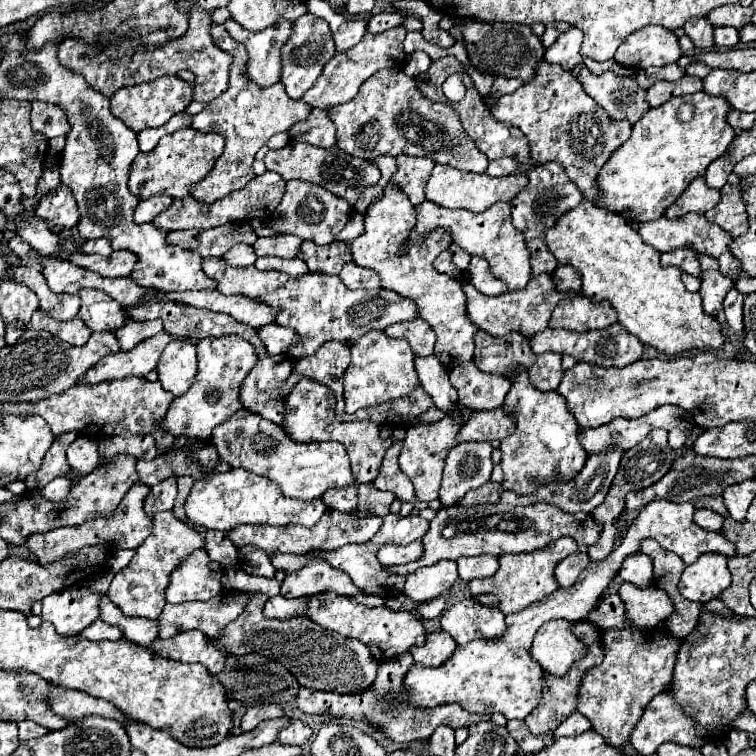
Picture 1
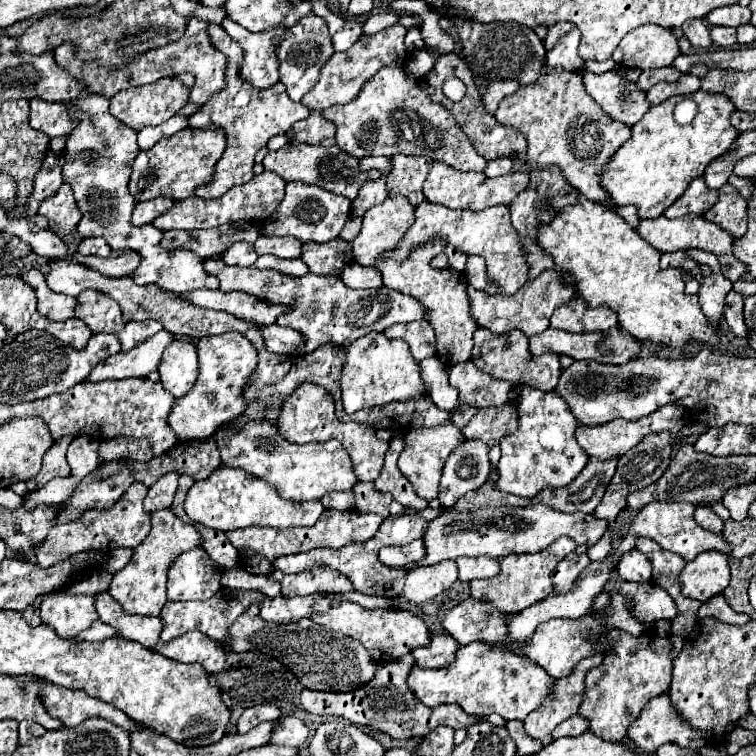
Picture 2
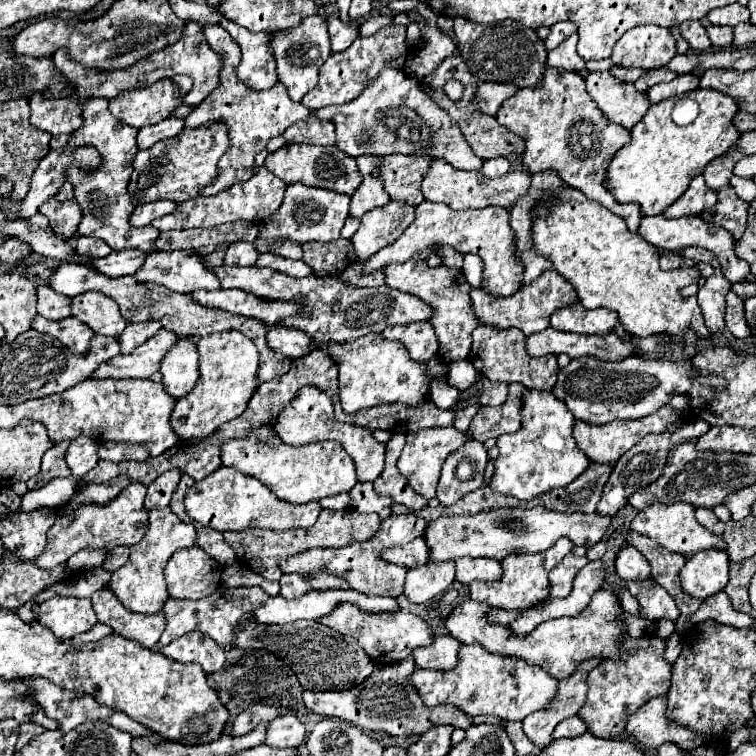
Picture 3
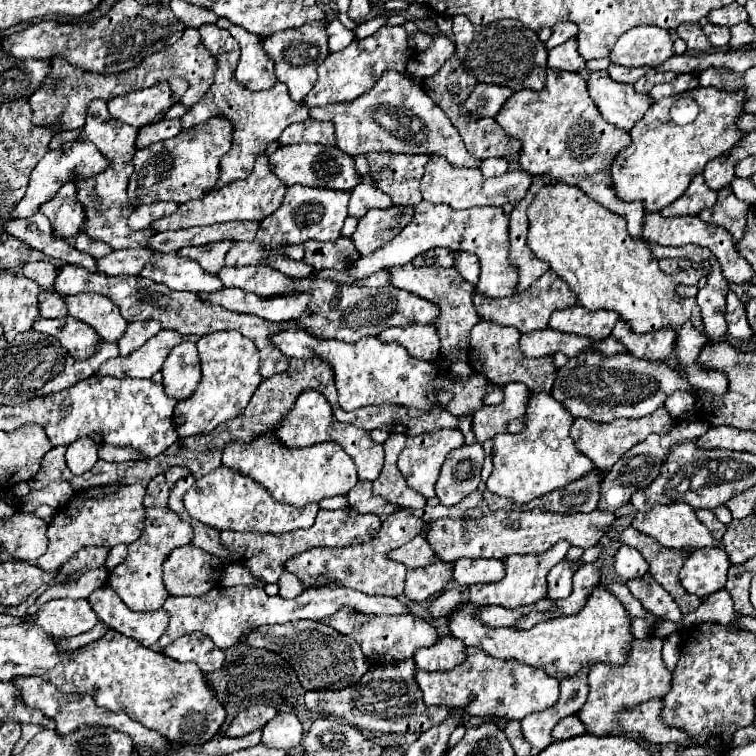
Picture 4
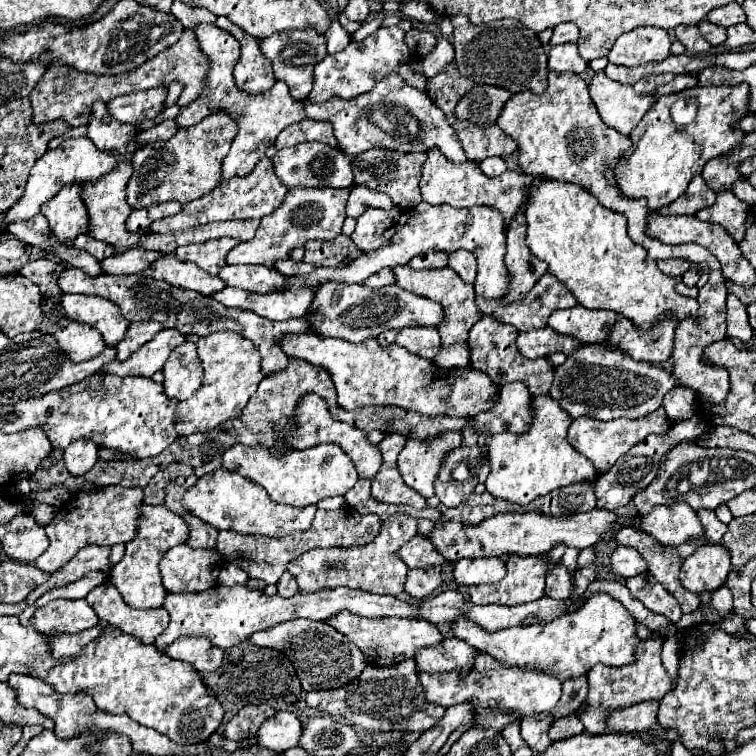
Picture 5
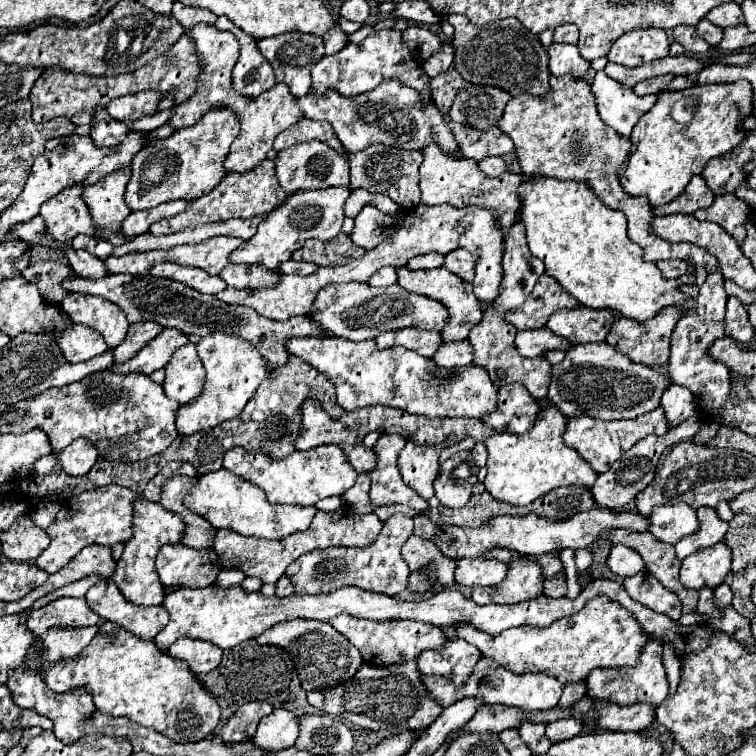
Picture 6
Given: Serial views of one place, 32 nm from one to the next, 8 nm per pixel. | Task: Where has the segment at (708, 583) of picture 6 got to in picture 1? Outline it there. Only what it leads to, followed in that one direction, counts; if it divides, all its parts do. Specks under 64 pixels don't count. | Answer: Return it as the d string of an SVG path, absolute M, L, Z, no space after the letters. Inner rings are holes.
M704 554L694 564L686 566L680 578L680 594L686 600L706 604L718 598L730 586L730 570L720 554Z

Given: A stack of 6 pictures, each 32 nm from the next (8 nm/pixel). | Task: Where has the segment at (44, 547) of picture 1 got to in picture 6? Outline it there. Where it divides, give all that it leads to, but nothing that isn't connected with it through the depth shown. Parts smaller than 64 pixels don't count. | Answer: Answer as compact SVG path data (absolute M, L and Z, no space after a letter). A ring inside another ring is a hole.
M110 484L106 488L82 492L76 498L61 502L56 520L46 530L46 534L50 536L50 546L36 558L36 566L46 570L48 574L54 574L62 566L66 566L84 546L90 546L90 544L112 546L118 542L128 542L132 538L134 502L140 498L142 498L142 492Z

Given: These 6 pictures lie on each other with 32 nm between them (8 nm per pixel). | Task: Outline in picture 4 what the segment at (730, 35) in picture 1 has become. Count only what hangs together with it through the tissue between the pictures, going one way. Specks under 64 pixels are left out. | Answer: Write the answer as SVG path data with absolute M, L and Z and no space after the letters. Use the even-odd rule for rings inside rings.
M704 22L702 26L704 34L708 36L708 40L712 42L712 46L726 46L730 42L730 28L728 26L716 26L710 22Z

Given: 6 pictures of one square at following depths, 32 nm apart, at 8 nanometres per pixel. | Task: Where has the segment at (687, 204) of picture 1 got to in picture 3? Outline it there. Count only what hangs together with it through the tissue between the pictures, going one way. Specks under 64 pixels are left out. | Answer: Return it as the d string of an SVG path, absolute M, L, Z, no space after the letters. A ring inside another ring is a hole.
M696 176L686 194L682 194L682 198L678 198L672 206L668 206L664 210L666 218L680 218L680 216L688 216L688 214L702 214L704 210L712 208L718 200L716 190L710 190L704 184L704 176Z

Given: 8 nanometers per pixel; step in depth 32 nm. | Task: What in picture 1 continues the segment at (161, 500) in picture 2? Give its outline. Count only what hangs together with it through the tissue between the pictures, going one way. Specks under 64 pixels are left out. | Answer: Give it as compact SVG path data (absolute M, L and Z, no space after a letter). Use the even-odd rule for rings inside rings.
M170 478L166 482L160 482L158 486L150 488L148 498L144 500L144 510L152 518L158 512L172 510L176 498L176 478Z

